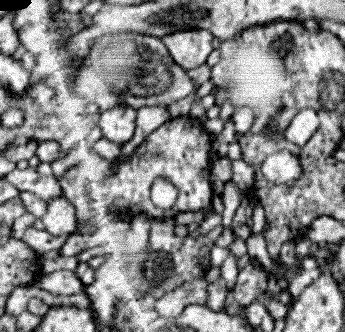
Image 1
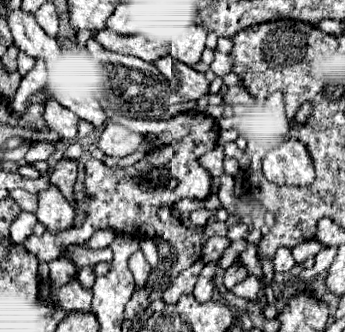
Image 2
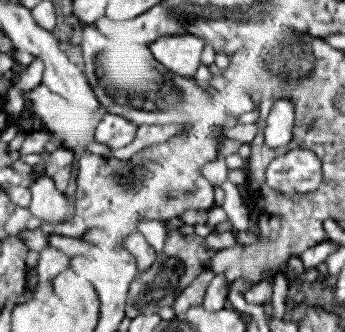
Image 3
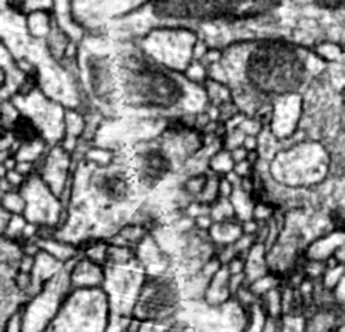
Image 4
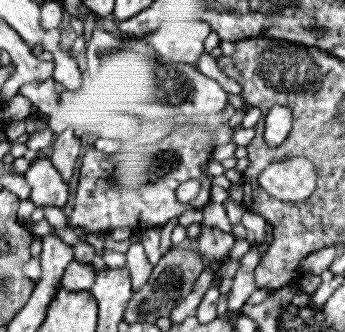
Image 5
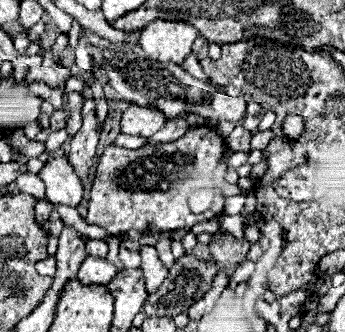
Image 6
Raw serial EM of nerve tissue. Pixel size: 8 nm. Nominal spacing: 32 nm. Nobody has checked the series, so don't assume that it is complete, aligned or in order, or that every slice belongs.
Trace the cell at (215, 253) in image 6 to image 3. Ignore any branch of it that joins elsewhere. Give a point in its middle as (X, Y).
(217, 241)

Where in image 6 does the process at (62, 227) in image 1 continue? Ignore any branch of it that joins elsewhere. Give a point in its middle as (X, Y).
(62, 185)

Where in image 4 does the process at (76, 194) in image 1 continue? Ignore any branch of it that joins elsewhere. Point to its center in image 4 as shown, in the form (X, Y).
(55, 172)

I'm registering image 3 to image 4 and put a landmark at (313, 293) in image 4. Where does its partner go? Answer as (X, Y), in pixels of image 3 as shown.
(308, 301)

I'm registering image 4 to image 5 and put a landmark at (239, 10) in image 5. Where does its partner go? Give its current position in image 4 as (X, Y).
(226, 17)

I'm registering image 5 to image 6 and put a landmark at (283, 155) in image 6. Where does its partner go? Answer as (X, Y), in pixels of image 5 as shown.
(269, 151)

